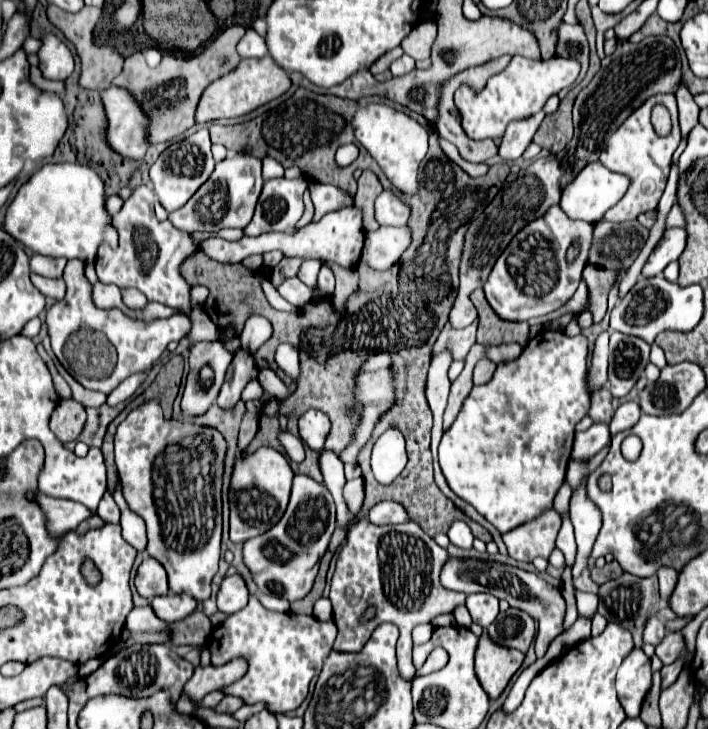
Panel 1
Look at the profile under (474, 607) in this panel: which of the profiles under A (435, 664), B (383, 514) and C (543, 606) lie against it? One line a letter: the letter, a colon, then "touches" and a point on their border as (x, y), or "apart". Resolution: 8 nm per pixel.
A: apart
B: apart
C: touches (485, 592)

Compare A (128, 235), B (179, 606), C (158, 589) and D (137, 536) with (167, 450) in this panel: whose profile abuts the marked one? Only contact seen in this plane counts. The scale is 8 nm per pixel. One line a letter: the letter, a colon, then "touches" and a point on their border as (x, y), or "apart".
A: apart
B: touches (188, 595)
C: touches (162, 567)
D: touches (137, 514)

